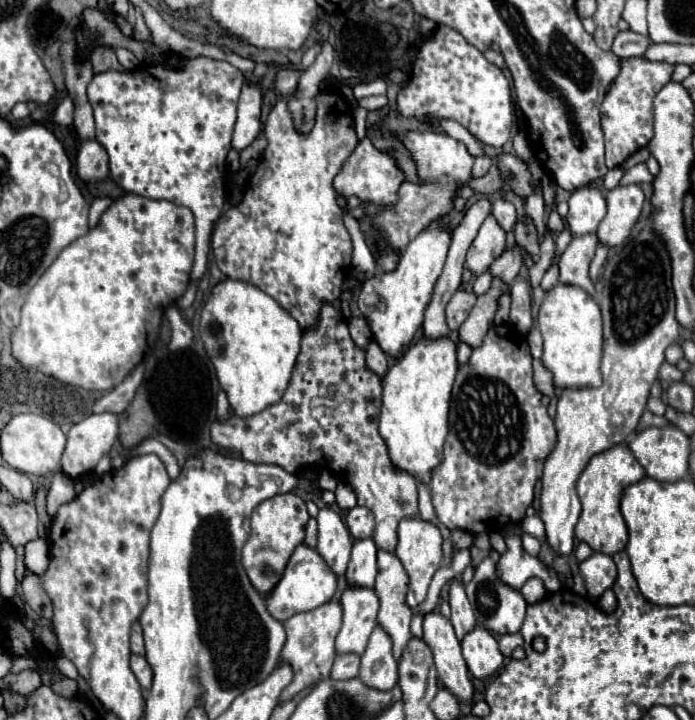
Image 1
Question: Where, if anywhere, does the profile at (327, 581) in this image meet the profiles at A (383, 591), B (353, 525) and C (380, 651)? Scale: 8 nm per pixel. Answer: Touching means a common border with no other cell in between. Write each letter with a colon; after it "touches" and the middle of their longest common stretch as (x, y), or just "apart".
A: apart
B: apart
C: apart

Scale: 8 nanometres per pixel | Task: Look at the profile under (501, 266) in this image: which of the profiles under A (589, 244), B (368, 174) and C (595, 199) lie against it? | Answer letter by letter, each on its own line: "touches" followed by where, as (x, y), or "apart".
A: apart
B: apart
C: apart

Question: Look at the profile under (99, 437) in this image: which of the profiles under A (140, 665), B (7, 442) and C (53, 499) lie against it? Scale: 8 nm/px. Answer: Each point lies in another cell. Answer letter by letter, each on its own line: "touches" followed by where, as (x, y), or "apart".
A: apart
B: touches (64, 451)
C: touches (67, 476)

